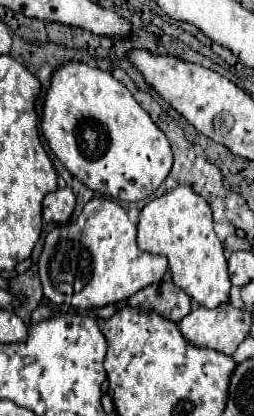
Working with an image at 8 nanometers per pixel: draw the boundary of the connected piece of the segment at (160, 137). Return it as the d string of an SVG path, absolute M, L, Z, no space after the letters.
M69 63L55 71L51 87L45 95L41 131L53 155L65 165L65 169L77 177L89 189L121 201L147 199L165 181L173 165L173 153L165 133L151 121L149 113L133 99L129 89L119 83L111 73L89 67L85 63Z

